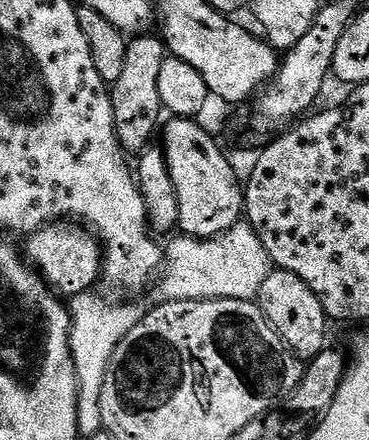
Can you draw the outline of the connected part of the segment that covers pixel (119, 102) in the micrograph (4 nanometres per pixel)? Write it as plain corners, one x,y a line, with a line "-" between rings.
144,33
132,38
127,45
121,77
117,77
117,81
110,84
117,141
128,156
138,156
140,151
152,146
154,139
151,138
154,135
156,138
157,132
160,130
159,115
164,114
164,109
161,105
161,96
157,94
157,80
161,73
161,65
168,57
169,52
162,38
151,33

